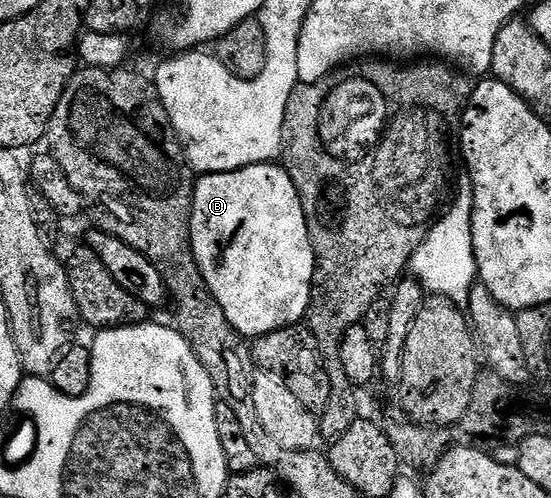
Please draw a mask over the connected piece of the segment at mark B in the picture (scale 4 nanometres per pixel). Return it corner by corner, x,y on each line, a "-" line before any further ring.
277,163
248,165
226,173
206,173
193,186
191,243
195,263
211,291
223,307
223,315
235,332
256,339
276,329
286,329
303,318
309,285
319,272
313,253
314,238
308,233
307,219
289,172

